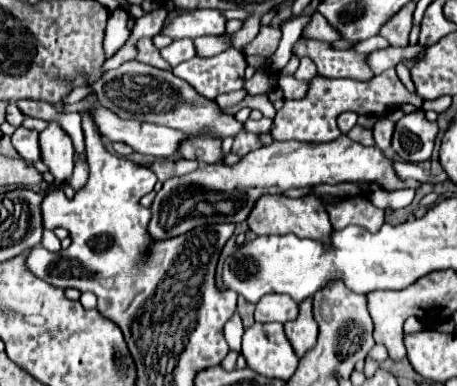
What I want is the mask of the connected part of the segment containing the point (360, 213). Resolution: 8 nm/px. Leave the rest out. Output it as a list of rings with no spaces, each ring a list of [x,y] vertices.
[[[364,195],[338,199],[334,205],[326,203],[326,209],[330,213],[330,223],[334,229],[360,225],[368,231],[378,231],[384,223],[384,211],[374,207]]]

